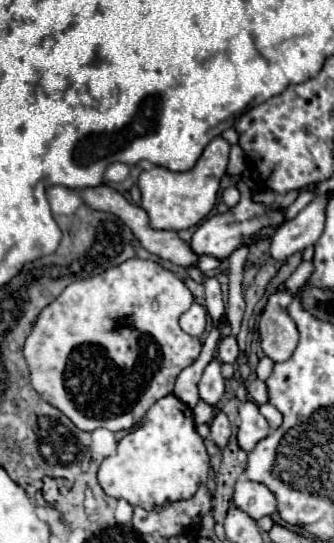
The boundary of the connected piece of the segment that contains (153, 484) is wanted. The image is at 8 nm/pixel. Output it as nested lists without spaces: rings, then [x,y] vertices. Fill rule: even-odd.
[[[175,395],[161,397],[147,411],[145,423],[139,423],[133,431],[129,431],[117,443],[117,453],[107,457],[99,465],[99,473],[97,475],[99,475],[99,483],[101,483],[103,491],[109,497],[125,499],[127,503],[131,503],[135,507],[143,507],[147,511],[151,511],[155,507],[161,507],[161,505],[167,505],[167,503],[175,503],[175,501],[193,497],[197,493],[199,485],[203,485],[207,481],[207,475],[209,475],[209,453],[207,453],[207,447],[205,447],[203,439],[199,437],[199,433],[195,429],[193,411],[189,409],[189,405],[179,401]]]

